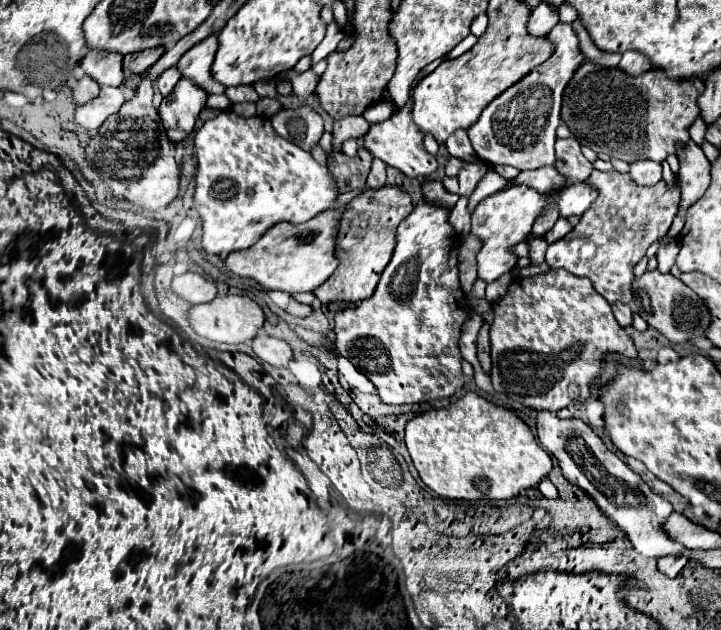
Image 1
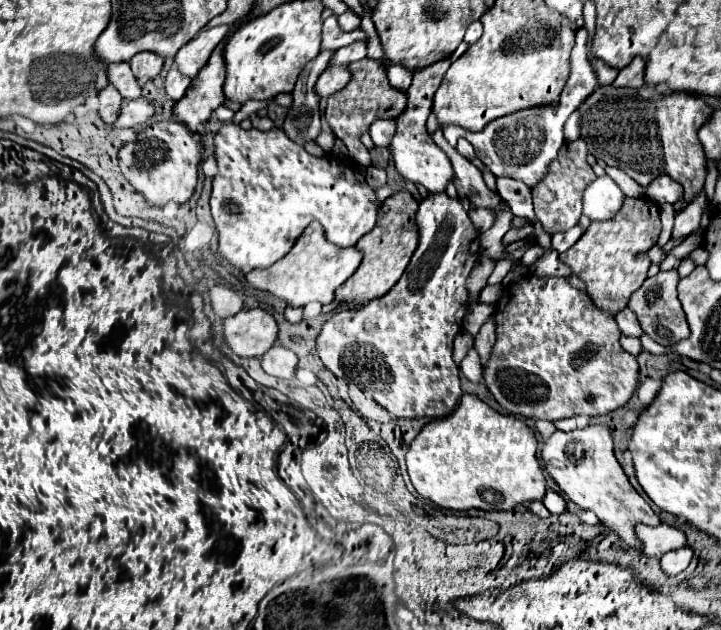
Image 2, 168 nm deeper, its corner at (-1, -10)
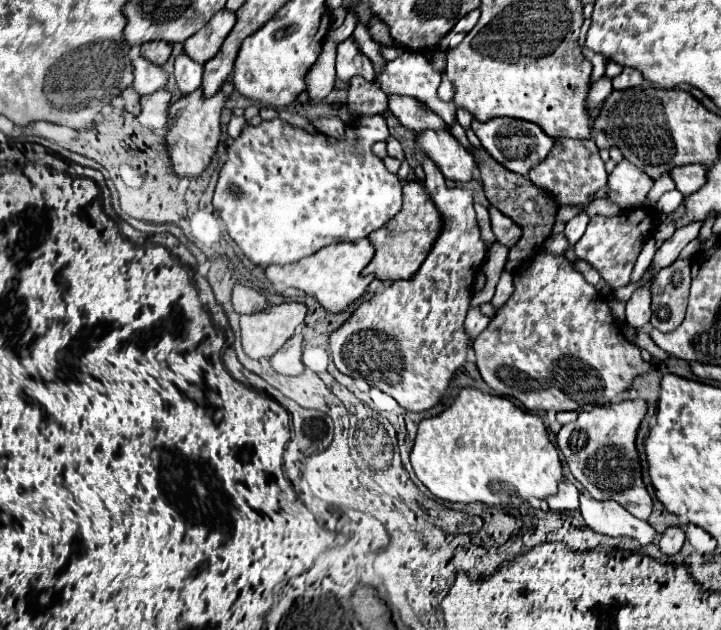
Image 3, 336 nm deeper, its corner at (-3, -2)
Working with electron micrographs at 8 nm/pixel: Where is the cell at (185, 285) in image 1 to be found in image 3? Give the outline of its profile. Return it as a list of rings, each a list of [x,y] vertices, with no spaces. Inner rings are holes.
[[[238,284],[232,292],[232,304],[234,304],[234,310],[238,314],[252,314],[252,312],[262,312],[268,302],[264,298],[264,294],[260,294],[258,290],[254,288],[248,288],[248,286],[242,286]]]

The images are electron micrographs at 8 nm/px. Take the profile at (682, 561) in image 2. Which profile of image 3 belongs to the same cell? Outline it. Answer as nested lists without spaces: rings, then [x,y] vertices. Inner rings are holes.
[[[672,526],[672,528],[668,528],[668,530],[662,534],[662,538],[660,538],[660,550],[662,550],[664,554],[676,554],[676,552],[680,552],[684,540],[686,540],[684,530]]]

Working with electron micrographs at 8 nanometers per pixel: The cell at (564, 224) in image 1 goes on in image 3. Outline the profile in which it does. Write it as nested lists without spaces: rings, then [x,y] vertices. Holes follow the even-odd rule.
[[[580,212],[578,216],[574,216],[574,218],[566,224],[564,234],[566,234],[566,238],[568,238],[568,242],[570,242],[572,246],[582,238],[582,234],[584,234],[584,230],[586,230],[588,222],[590,222],[588,214],[586,214],[586,212]]]

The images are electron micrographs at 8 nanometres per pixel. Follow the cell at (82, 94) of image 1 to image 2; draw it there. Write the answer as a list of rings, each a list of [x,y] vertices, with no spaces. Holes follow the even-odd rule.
[[[106,86],[100,94],[100,116],[104,122],[114,122],[122,104],[122,96],[116,92],[114,86]]]

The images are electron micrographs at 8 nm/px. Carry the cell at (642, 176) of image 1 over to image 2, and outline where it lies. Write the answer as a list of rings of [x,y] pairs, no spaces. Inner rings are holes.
[[[658,176],[658,180],[652,180],[652,184],[646,186],[646,196],[656,204],[664,204],[664,202],[674,204],[680,198],[680,194],[682,194],[682,186],[674,182],[670,176]]]

